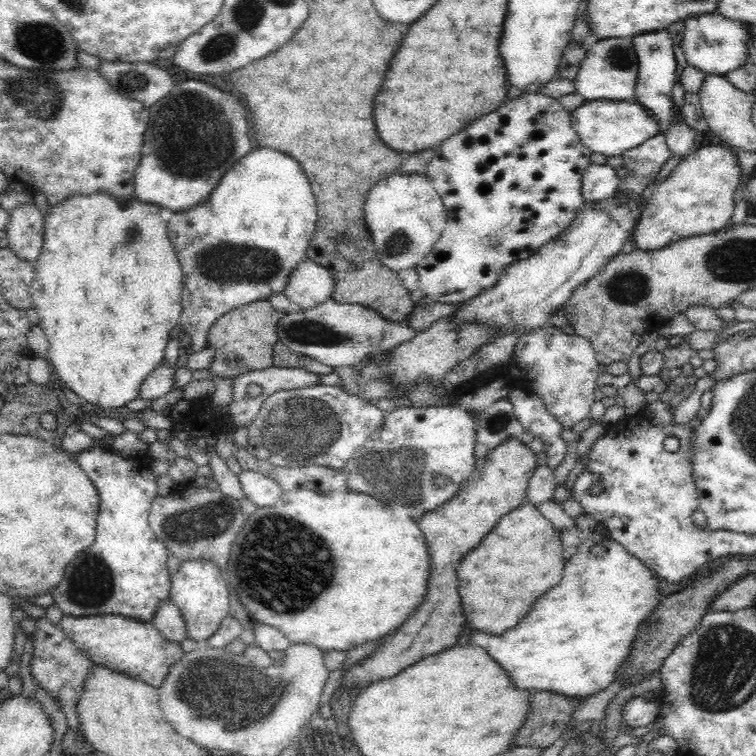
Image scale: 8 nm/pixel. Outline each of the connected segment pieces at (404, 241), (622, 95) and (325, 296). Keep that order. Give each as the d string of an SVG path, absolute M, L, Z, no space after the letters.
M398 174L380 180L370 188L363 211L377 257L386 269L394 272L415 268L432 252L446 226L446 210L440 196L432 184L418 174Z
M633 37L594 40L580 64L575 88L585 100L634 100L640 60L632 44Z
M306 259L290 274L283 293L294 309L308 310L329 300L335 285L328 270Z

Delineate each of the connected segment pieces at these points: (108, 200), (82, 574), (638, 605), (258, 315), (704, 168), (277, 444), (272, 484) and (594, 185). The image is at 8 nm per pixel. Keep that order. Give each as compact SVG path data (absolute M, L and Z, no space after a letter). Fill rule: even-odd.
M101 192L88 195L71 195L52 206L48 214L44 216L44 238L40 257L34 263L35 278L31 285L30 295L33 306L40 317L40 329L49 342L46 359L54 366L56 376L64 384L64 388L72 390L80 399L90 404L98 406L102 410L115 412L119 415L126 414L125 405L129 401L136 400L140 393L142 383L148 374L155 368L162 365L166 345L170 342L170 331L176 326L180 326L180 316L182 310L181 293L183 290L183 271L180 267L177 255L175 254L170 239L164 228L167 222L162 220L162 216L167 216L160 206L145 203L140 200L116 200L111 194Z
M92 446L73 458L98 491L97 534L94 544L68 562L60 584L50 590L53 605L66 616L114 614L151 622L156 608L169 600L171 577L166 568L168 549L154 535L148 520L150 505L158 496L158 476L149 468L150 457L132 460L101 446Z
M593 532L587 534L582 538L580 546L576 549L576 552L565 561L563 577L561 581L550 590L546 592L536 604L534 608L528 612L528 616L522 620L522 624L514 626L512 630L504 632L502 636L490 636L490 634L484 634L484 632L474 632L472 634L472 640L470 644L474 646L482 646L492 658L502 668L504 671L510 675L512 682L518 686L518 689L524 689L527 691L552 691L556 693L562 693L564 696L587 698L592 694L596 694L599 690L604 690L608 688L609 684L614 682L616 677L616 672L622 664L628 662L630 658L630 644L636 640L636 634L638 634L638 628L640 624L654 612L656 604L659 598L659 578L658 576L651 571L639 558L636 558L632 553L629 553L619 542L616 542L614 539L607 538L604 535L601 535L599 532Z
M268 300L235 308L216 320L208 330L206 347L214 349L211 372L220 378L236 378L250 370L262 370L272 366L273 347L279 342L277 325L285 312L276 310Z
M718 144L690 152L663 182L649 188L630 242L640 251L654 251L691 236L718 232L732 224L734 194L740 177L740 165L732 148Z
M319 386L273 393L249 424L248 453L274 466L306 464L343 469L353 452L382 424L385 412L376 404L347 394L340 387Z
M240 471L237 475L244 496L260 508L271 507L276 504L283 493L280 485L272 477L264 475L264 473Z
M591 163L582 174L581 191L586 204L608 200L617 192L619 181L614 168Z

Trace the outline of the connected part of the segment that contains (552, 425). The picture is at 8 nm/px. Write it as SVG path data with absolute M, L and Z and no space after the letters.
M511 389L508 401L512 403L514 414L527 433L533 434L544 443L546 465L550 470L564 460L568 443L562 439L560 421L548 413L543 400L533 392Z

